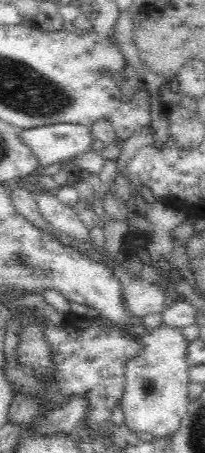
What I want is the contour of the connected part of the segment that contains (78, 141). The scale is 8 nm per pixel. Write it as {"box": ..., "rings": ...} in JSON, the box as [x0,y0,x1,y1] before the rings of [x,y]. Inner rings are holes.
{"box":[18,122,92,168],"rings":[[[65,122],[20,128],[18,137],[30,147],[41,168],[86,152],[92,146],[89,127]]]}

